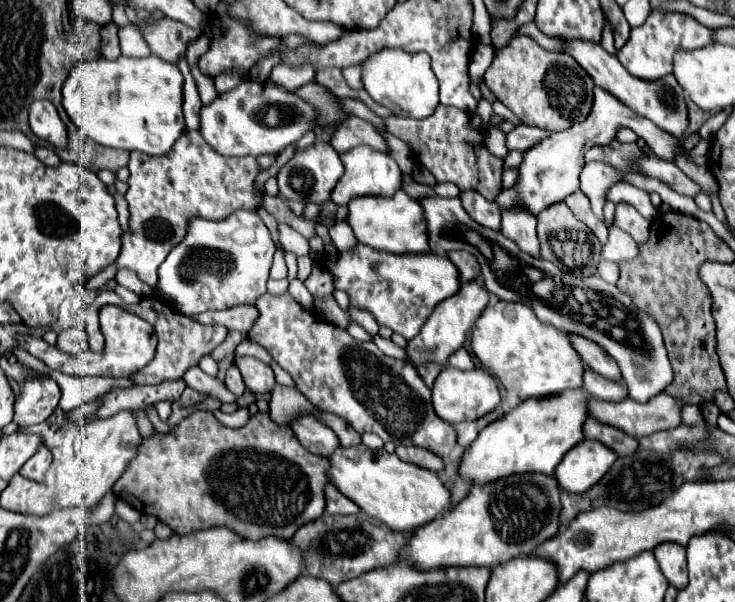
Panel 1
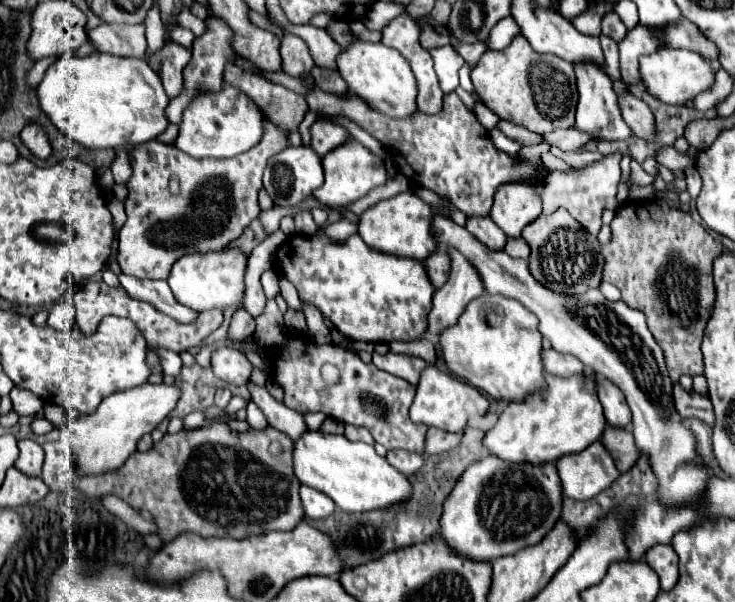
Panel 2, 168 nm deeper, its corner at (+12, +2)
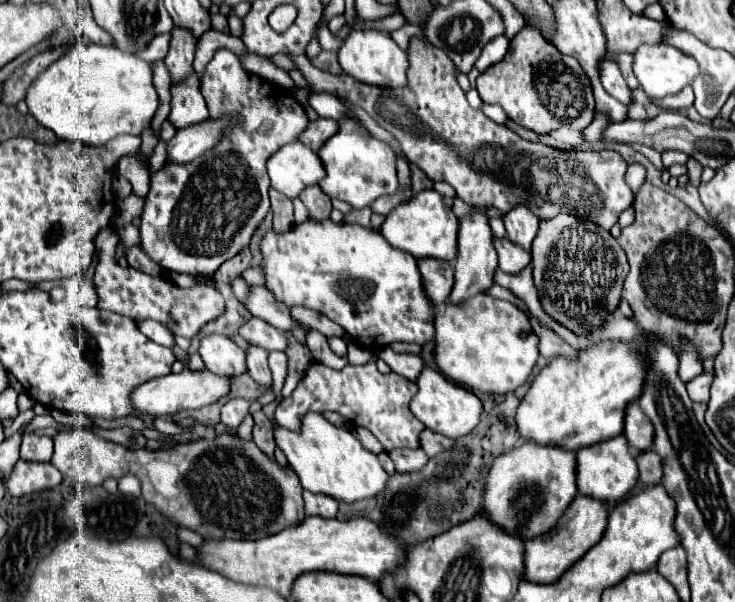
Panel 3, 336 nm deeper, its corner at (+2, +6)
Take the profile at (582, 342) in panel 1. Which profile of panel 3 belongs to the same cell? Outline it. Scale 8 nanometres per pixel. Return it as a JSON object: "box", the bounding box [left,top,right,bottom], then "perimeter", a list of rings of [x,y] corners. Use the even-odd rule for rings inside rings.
{"box":[624,402,654,454],"perimeter":[[[630,402],[626,408],[626,420],[624,420],[624,436],[628,440],[630,450],[636,454],[638,450],[648,450],[652,446],[654,438],[654,426],[642,414],[640,406],[636,402]]]}

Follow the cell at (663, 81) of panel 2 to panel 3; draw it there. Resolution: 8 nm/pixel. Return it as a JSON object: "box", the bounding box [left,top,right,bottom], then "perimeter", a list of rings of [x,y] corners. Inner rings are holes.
{"box":[634,44,698,98],"perimeter":[[[668,44],[640,46],[640,50],[636,50],[634,54],[634,74],[650,98],[664,98],[678,94],[682,88],[694,82],[694,78],[698,76],[698,62],[694,62],[694,58]]]}

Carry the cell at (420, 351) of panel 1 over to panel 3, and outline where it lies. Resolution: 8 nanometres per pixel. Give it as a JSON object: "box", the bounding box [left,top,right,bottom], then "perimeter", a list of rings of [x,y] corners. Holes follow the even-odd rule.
{"box":[448,214,498,304],"perimeter":[[[474,214],[472,218],[462,218],[460,220],[460,230],[458,230],[458,254],[454,260],[454,288],[448,296],[450,304],[462,304],[466,298],[472,298],[476,294],[486,292],[490,286],[494,286],[494,272],[498,268],[498,258],[496,250],[492,246],[492,230],[488,226],[486,216]]]}

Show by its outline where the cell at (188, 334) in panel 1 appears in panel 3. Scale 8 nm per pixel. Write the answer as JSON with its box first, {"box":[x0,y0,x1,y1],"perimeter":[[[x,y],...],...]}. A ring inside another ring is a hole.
{"box":[94,228,226,340],"perimeter":[[[112,228],[98,234],[98,266],[94,272],[94,288],[98,294],[98,308],[110,310],[132,320],[154,320],[164,324],[174,336],[184,336],[192,340],[200,328],[224,314],[226,304],[218,290],[178,290],[170,286],[168,278],[150,278],[132,268],[120,268],[114,260],[118,234]]]}

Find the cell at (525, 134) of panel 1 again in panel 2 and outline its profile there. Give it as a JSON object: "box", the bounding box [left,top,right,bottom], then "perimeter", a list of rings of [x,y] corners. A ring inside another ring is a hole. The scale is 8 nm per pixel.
{"box":[544,130,592,152],"perimeter":[[[554,130],[550,134],[544,134],[544,140],[556,148],[560,148],[562,152],[572,152],[572,150],[580,150],[582,146],[586,146],[592,136],[590,134],[582,134],[582,130]]]}

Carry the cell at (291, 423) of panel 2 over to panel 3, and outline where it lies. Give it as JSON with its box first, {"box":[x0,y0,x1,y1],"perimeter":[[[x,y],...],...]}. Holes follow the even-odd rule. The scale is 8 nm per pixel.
{"box":[248,346,272,388],"perimeter":[[[250,346],[248,350],[248,374],[264,388],[272,388],[272,372],[268,366],[268,352],[258,348],[258,346]]]}

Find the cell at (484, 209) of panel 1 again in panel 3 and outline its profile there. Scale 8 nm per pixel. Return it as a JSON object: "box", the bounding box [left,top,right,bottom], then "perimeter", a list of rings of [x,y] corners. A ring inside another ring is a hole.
{"box":[492,236,530,274],"perimeter":[[[494,236],[492,242],[494,242],[494,248],[498,252],[498,266],[500,266],[500,270],[514,274],[514,272],[520,272],[530,262],[530,254],[524,252],[512,240]]]}

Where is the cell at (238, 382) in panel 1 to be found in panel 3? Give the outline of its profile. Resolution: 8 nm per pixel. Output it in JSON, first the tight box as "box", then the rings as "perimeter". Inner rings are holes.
{"box":[222,398,250,430],"perimeter":[[[230,398],[224,406],[222,406],[222,424],[226,424],[228,428],[236,430],[242,422],[242,418],[248,414],[248,408],[250,408],[250,402],[244,400],[244,398]]]}

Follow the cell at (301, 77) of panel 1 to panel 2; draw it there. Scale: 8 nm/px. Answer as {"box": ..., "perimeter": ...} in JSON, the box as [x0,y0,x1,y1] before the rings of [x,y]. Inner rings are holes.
{"box":[280,32,314,76],"perimeter":[[[288,32],[284,34],[280,54],[282,54],[282,60],[284,60],[284,70],[290,76],[308,74],[314,66],[306,42],[302,38],[298,38],[296,34],[288,34]]]}

